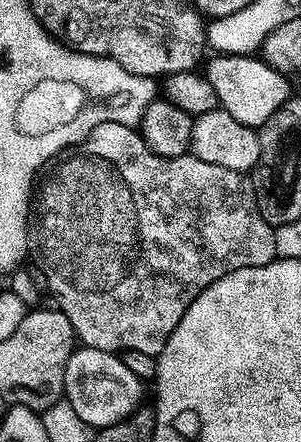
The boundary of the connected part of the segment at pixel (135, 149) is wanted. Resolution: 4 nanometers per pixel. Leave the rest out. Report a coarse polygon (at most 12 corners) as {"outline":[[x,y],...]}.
{"outline":[[102,123],[30,253],[81,346],[156,357],[277,260],[245,174]]}

